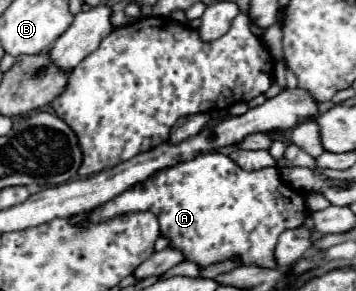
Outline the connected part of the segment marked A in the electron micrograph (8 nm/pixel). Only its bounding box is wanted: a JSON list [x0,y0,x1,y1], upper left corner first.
[89,152,307,268]

